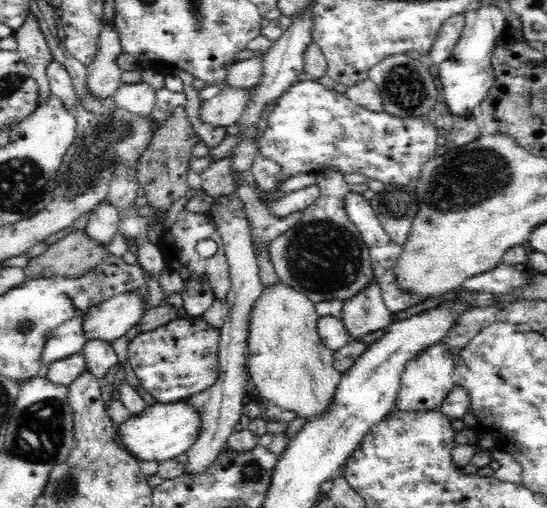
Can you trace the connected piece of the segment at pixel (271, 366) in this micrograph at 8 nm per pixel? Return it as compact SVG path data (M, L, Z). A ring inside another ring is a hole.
M278 282L273 286L264 287L260 299L256 299L250 325L248 325L247 372L263 403L272 403L283 410L292 411L296 417L312 419L326 413L334 401L334 393L340 383L341 373L333 367L333 351L322 342L317 330L319 315L315 303L305 294L293 287Z

